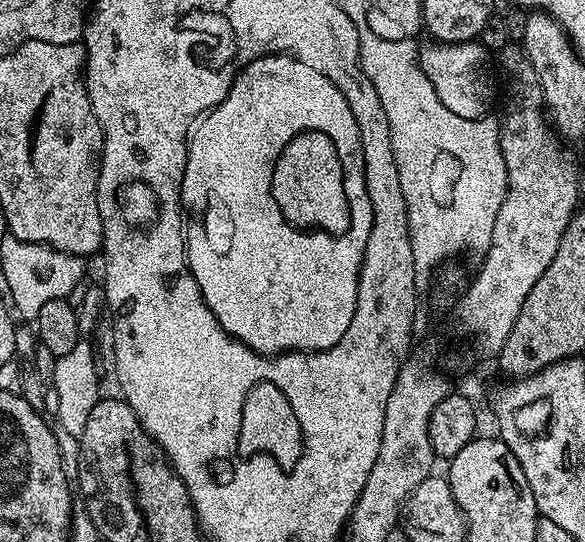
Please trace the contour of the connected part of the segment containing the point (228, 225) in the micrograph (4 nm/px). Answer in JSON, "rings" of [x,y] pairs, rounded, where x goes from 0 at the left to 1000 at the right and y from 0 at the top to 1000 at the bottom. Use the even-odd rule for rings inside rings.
{"rings":[[[617,256],[610,271],[603,271],[603,286],[590,286],[590,279],[583,279],[581,301],[590,301],[590,315],[597,315],[593,371],[598,415],[591,426],[562,432],[554,423],[544,423],[515,434],[511,424],[494,413],[499,410],[468,384],[453,393],[446,389],[439,376],[444,373],[439,371],[427,371],[422,380],[409,382],[412,360],[405,360],[405,386],[409,393],[426,393],[409,397],[415,404],[330,404],[330,411],[323,411],[323,478],[330,478],[325,504],[333,511],[344,544],[350,550],[356,579],[368,590],[369,601],[436,651],[465,659],[496,648],[557,648],[585,625],[600,600],[600,585],[607,585],[617,487],[624,483],[627,437],[634,437],[638,406],[627,334],[617,338],[617,325],[624,321]],[[434,413],[446,415],[443,430],[432,430],[426,421]]]}

